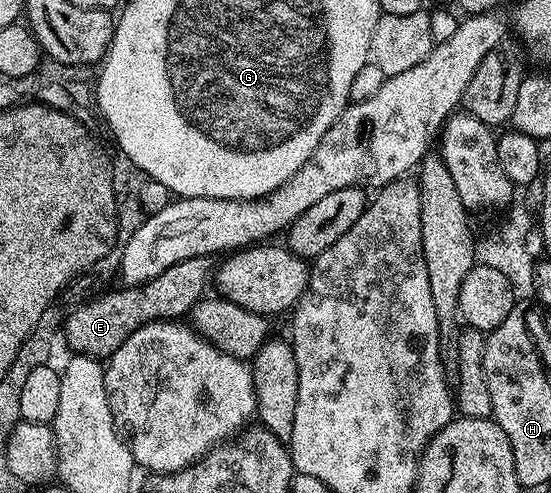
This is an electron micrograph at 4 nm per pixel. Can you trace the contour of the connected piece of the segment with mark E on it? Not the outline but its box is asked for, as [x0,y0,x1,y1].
[62,257,213,358]

